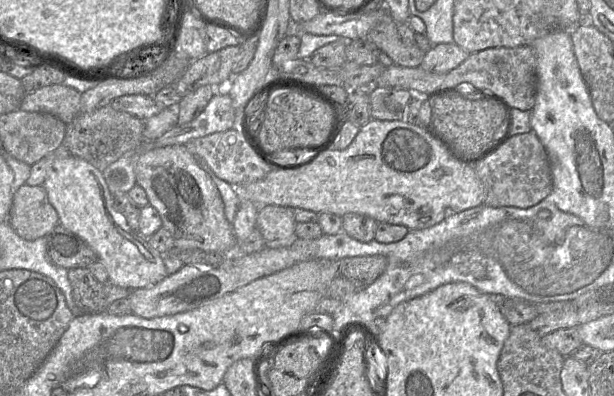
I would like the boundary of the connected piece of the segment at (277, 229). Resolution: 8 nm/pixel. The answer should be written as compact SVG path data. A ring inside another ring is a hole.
M274 205L260 206L256 229L261 233L266 248L291 246L298 238L293 209Z

